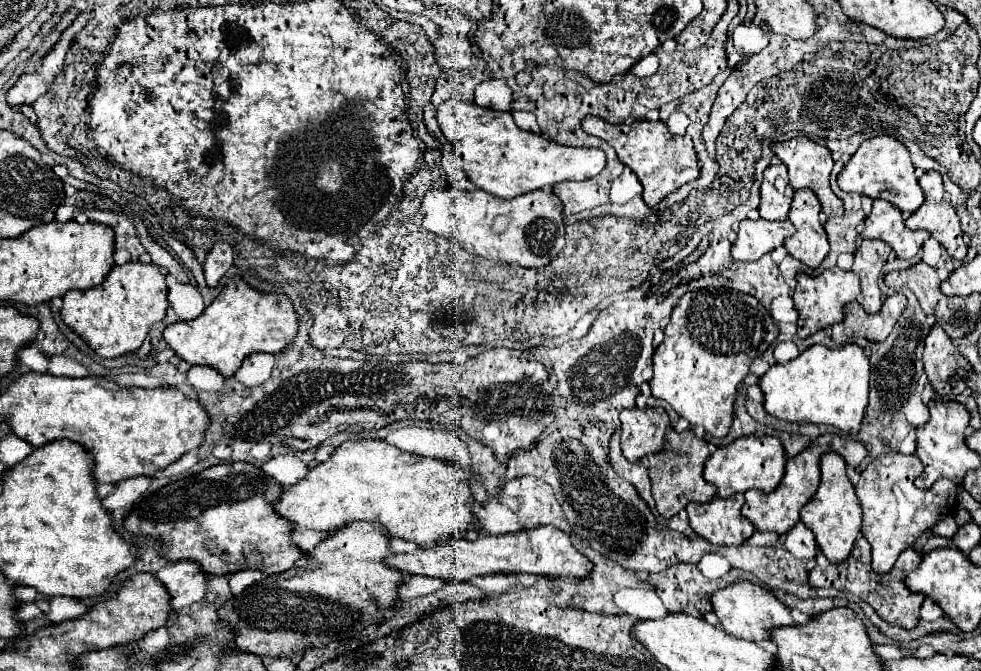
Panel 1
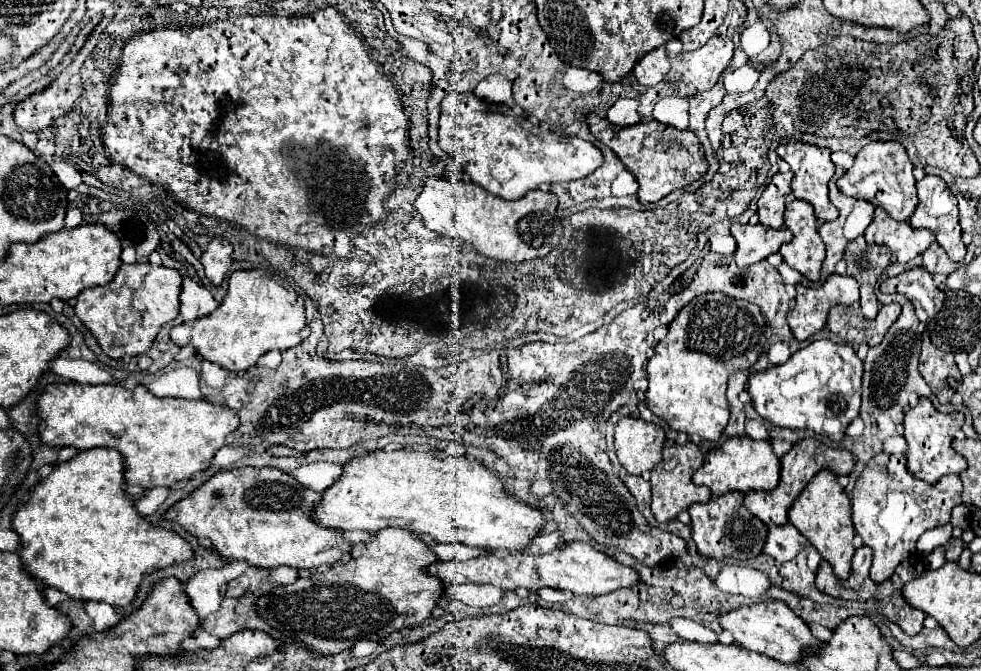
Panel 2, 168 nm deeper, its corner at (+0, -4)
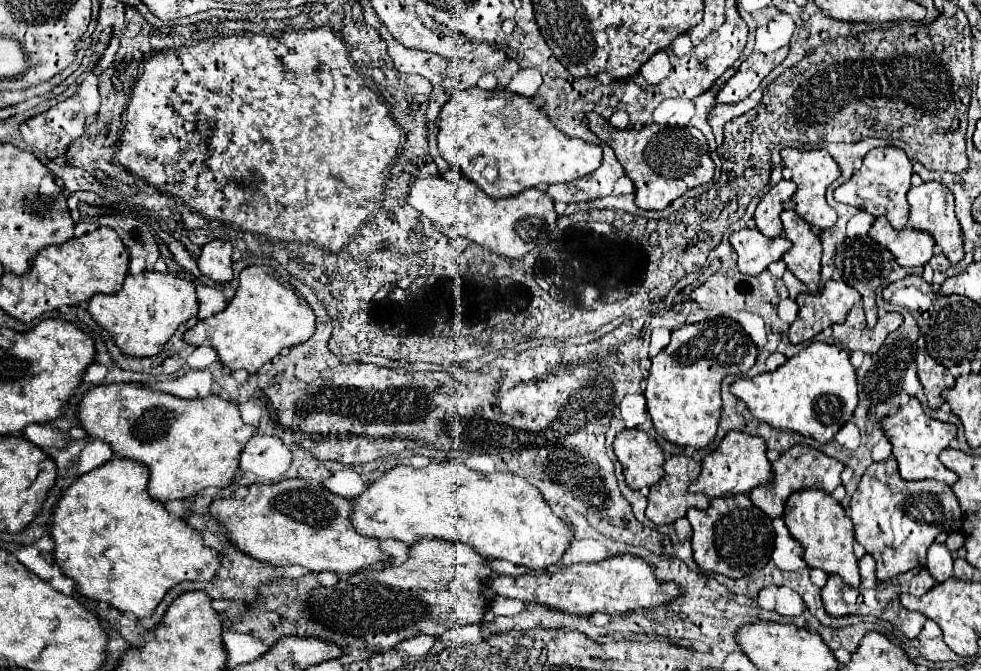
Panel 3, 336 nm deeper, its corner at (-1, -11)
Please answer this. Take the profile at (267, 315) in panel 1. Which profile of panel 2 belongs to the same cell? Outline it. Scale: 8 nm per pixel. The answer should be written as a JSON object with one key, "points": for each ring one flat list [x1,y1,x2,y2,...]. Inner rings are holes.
{"points":[[239,270,229,278,229,290,219,308,207,318,199,318,193,324,183,322,171,330,171,340,177,346,193,346,195,354,203,360,215,362,229,372,243,372,259,360,269,350,289,350,301,342,301,328,305,326,305,308,303,298,291,288,275,282,269,276,261,276,257,270]]}

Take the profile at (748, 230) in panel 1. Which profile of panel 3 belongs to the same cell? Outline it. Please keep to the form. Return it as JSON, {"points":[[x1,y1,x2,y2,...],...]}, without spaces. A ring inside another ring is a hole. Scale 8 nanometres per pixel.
{"points":[[742,229,730,235,730,245,738,253,738,269,746,275,762,273,770,263,780,261,782,255,790,249,786,237,770,239,758,229]]}

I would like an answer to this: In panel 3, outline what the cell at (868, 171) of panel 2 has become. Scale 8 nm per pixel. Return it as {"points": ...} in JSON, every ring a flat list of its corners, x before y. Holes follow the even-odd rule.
{"points":[[876,147,864,157,862,167,856,169,846,183,836,187,834,199,852,205,856,209,864,209,874,217,884,215,894,229,902,229,910,215,910,203,906,201,906,193,910,189,910,175,912,175,912,161,902,149]]}

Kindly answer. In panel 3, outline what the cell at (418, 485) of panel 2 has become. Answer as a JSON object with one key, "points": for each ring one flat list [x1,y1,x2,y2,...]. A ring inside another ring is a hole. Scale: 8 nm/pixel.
{"points":[[454,461,430,463,424,469,396,465,380,481,374,481,360,497,352,499,352,503,352,525,362,535,376,539,398,539,408,545,432,537,460,541,472,545,480,555,488,559,508,559,530,569,546,569,560,563,568,543,574,537,574,527,554,515,542,493,526,479,512,473,478,473]]}

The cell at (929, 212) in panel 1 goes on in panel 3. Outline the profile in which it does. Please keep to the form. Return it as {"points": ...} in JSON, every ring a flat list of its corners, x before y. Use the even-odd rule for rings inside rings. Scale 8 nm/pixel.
{"points":[[922,183,918,187,912,187,908,191,908,203,910,203,910,225,914,229,926,231,934,237,934,241,942,247,942,253,950,259,950,263,958,263,964,257,964,249,962,249,962,229,960,223,954,215,954,195,950,193,948,187,944,187,942,183]]}

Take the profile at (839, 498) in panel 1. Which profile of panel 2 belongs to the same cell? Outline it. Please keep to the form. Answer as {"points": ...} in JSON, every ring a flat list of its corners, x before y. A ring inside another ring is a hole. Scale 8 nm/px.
{"points":[[821,470,801,492,799,500,789,510,789,522,817,548,817,552,831,564,837,578,845,580,851,572,853,546,853,522,851,522,851,502,845,490,839,486,837,476,831,470]]}

